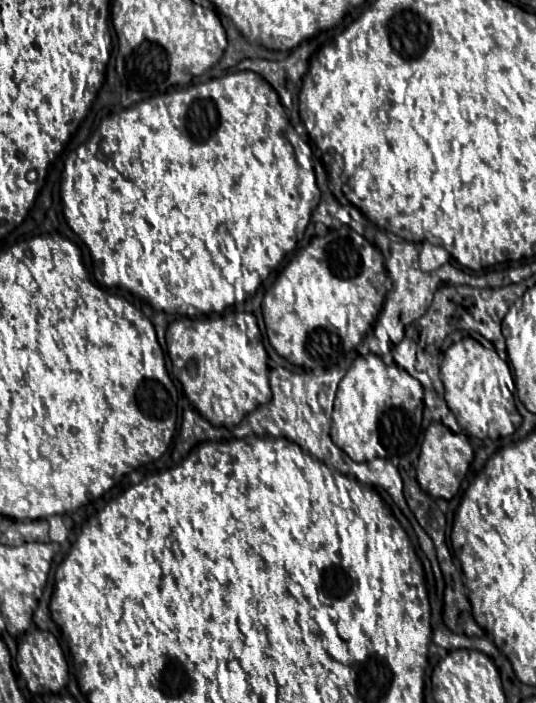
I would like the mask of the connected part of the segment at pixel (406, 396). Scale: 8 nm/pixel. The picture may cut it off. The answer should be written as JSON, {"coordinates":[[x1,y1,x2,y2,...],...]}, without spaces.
{"coordinates":[[369,353,367,357,357,357,357,359,353,361,351,369,347,371,347,375,345,375,345,377,341,379,341,383,339,383,339,397,335,397,335,409,333,409,333,415,331,415,331,419,333,419,333,421,331,421,331,439,333,439,333,443,335,443,339,449,343,449,353,461,373,461,373,459,377,459,377,457,389,457,389,459,393,459,393,457,403,457,403,455,407,455,407,453,417,445,417,439,419,439,419,435,421,435,421,413,423,413,423,387,421,387,421,383,419,383,417,379,413,379,407,371,403,371,403,369,395,363,388,366,381,361,381,357]]}

